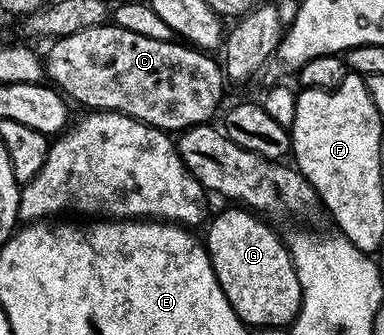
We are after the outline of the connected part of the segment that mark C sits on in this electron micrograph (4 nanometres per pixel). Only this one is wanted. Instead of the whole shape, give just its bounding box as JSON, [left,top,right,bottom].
[44,23,224,131]

